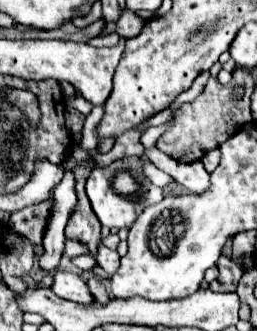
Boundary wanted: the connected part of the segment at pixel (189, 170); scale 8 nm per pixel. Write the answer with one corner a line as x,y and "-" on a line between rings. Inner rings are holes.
156,147
144,153
156,167
160,167
164,173
172,175
180,185
184,185
188,191
192,193
202,193
210,187
210,175
204,169
202,161
194,161
194,163
178,163
172,157
166,157
162,151
158,151

